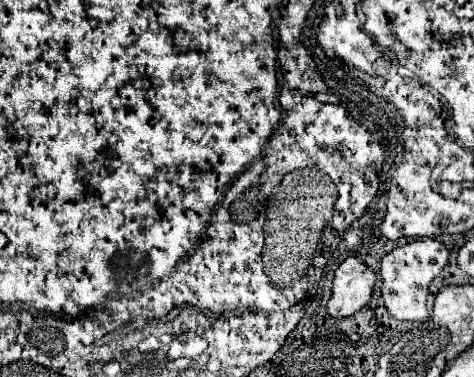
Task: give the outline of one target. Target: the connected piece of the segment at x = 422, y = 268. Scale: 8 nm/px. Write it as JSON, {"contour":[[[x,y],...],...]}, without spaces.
{"contour":[[[414,240],[406,246],[394,248],[392,254],[384,256],[378,264],[378,276],[382,278],[382,294],[386,308],[396,320],[424,322],[430,313],[426,308],[426,296],[430,282],[448,264],[448,248],[438,240]]]}

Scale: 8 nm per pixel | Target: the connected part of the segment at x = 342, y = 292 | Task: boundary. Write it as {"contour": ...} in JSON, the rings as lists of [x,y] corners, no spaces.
{"contour":[[[346,258],[332,280],[332,296],[326,304],[330,318],[346,318],[364,308],[372,296],[376,274],[358,258]]]}

